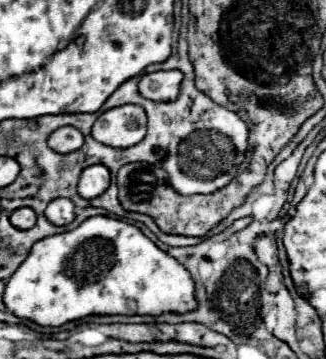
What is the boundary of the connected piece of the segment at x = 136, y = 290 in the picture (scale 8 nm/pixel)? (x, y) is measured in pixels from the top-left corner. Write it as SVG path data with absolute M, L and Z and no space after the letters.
M89 217L73 231L37 241L29 257L7 281L3 303L5 309L15 317L49 327L59 327L87 315L163 315L197 309L195 281L191 279L191 273L177 259L147 239L139 227L113 217Z

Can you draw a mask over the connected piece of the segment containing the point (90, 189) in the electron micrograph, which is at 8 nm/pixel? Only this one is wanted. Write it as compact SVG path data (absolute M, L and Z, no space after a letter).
M91 165L79 177L79 195L83 199L95 199L109 187L109 169L105 165Z

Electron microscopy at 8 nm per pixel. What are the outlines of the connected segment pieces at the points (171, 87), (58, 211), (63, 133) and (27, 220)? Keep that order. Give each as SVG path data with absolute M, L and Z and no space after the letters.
M155 71L147 73L139 81L139 93L151 101L175 101L179 97L179 87L183 81L181 71Z
M53 199L45 209L45 217L53 225L69 225L75 219L75 205L71 199Z
M59 127L49 137L49 147L57 153L73 153L83 145L83 135L75 127Z
M31 207L15 209L15 211L11 213L11 217L9 217L11 225L13 225L13 227L17 227L17 229L21 229L21 231L31 229L31 227L35 225L35 219L37 219L37 215L35 215L35 211L33 211Z

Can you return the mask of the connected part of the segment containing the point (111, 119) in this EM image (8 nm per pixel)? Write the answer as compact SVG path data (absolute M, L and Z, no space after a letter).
M121 105L113 107L99 115L93 125L93 139L117 147L127 149L137 145L147 133L147 115L139 105Z

